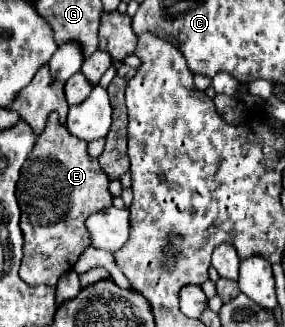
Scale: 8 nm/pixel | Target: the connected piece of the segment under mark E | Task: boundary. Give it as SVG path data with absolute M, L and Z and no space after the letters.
M55 112L47 118L45 130L21 168L17 200L21 208L21 230L25 236L19 276L31 286L55 286L61 274L71 270L81 252L91 244L85 228L87 216L113 204L109 178L101 172L97 158L89 156L87 142L69 134L65 124L57 120Z

